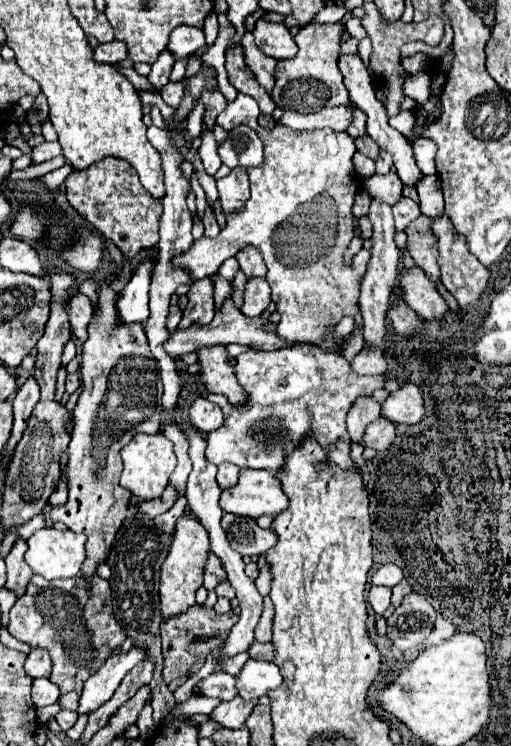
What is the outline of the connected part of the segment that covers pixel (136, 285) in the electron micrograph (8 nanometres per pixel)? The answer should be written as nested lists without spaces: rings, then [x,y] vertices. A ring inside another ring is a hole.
[[[145,258],[137,270],[133,272],[135,276],[131,276],[129,284],[125,286],[125,290],[121,292],[121,298],[117,302],[119,314],[123,322],[145,322],[149,316],[149,282],[151,282],[151,268],[155,262],[151,262],[151,258]]]

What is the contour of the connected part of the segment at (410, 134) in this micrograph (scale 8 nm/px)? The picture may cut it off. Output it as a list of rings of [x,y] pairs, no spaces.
[[[403,110],[401,114],[397,114],[397,118],[391,118],[389,124],[399,130],[408,140],[416,140],[417,134],[414,133],[415,116],[409,110]]]

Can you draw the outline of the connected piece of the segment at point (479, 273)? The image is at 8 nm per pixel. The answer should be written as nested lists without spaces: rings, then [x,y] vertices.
[[[447,216],[435,218],[433,220],[433,230],[437,232],[437,240],[439,240],[439,266],[441,266],[443,286],[457,298],[459,306],[469,308],[469,306],[477,304],[481,300],[487,284],[489,284],[489,278],[491,278],[489,270],[477,258],[473,258],[473,254],[469,254],[465,238],[455,232],[455,228],[447,220]]]

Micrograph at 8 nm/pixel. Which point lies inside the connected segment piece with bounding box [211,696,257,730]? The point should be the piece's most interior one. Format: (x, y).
(233, 714)

